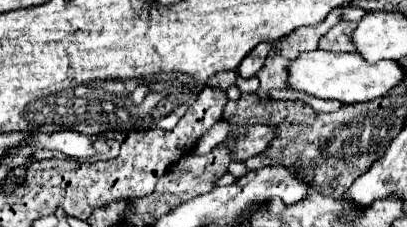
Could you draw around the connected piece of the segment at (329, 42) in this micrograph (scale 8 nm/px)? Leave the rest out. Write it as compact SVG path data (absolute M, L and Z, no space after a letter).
M341 21L339 25L335 25L329 33L325 33L325 35L319 39L319 49L323 49L323 51L333 51L333 53L353 51L351 35L353 35L353 29L355 29L355 27L357 27L357 23Z

